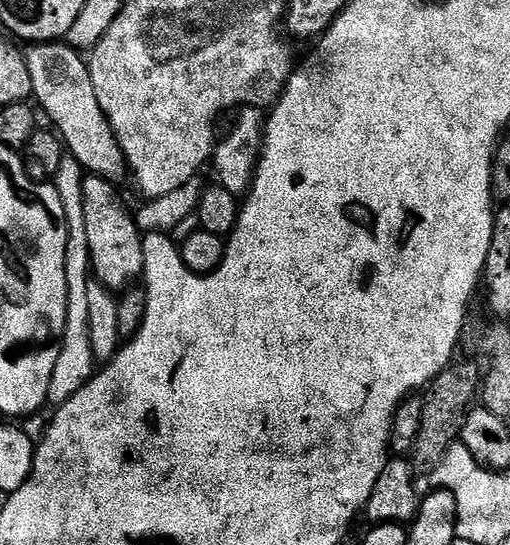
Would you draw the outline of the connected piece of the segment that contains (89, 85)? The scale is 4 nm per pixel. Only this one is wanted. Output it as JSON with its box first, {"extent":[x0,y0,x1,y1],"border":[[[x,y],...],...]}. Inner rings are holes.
{"extent":[25,42,128,182],"border":[[[40,42],[29,48],[25,60],[33,99],[39,111],[48,115],[49,122],[53,124],[49,125],[64,141],[67,155],[73,156],[81,169],[93,176],[105,176],[113,182],[127,177],[128,163],[124,160],[122,146],[118,146],[118,138],[102,106],[98,106],[98,94],[94,94],[94,82],[90,82],[89,68],[83,55],[64,42]]]}

